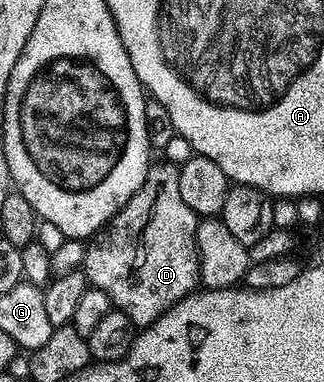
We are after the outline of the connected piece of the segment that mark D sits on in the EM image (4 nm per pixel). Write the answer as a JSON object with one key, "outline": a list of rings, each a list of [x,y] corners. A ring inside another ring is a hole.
{"outline":[[[151,163],[144,178],[144,186],[140,186],[140,190],[136,190],[136,194],[128,198],[125,206],[99,232],[89,237],[81,266],[87,281],[93,287],[104,290],[111,305],[117,311],[128,314],[128,318],[132,318],[134,327],[138,330],[159,320],[169,308],[189,296],[200,284],[196,246],[196,230],[200,218],[192,210],[188,210],[184,197],[180,195],[179,165],[161,163]]]}

